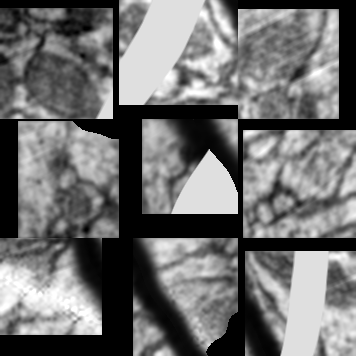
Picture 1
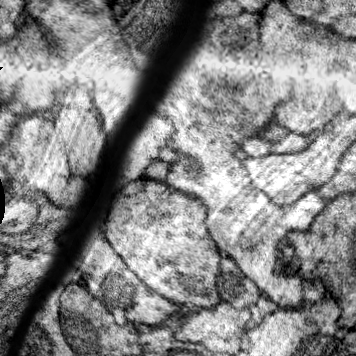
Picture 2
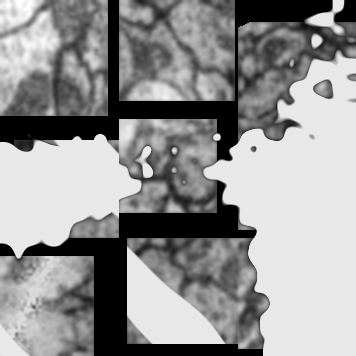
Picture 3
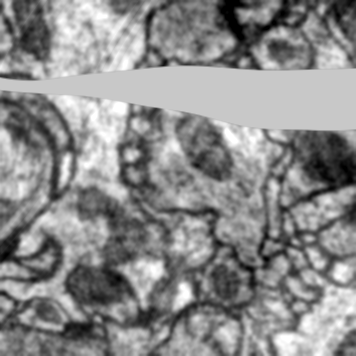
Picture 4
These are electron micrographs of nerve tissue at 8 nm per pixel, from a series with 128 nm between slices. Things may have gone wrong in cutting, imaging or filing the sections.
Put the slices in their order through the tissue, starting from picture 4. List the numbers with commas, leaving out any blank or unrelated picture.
4, 3, 2, 1

